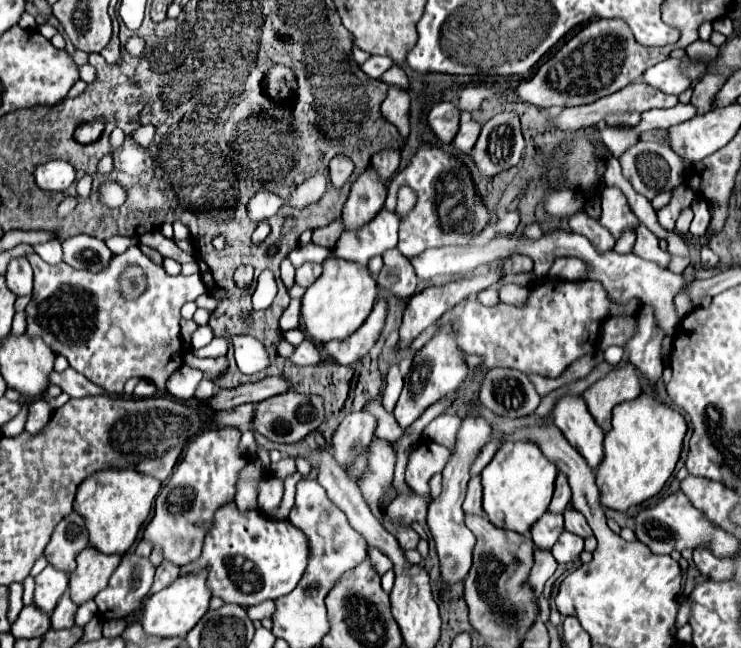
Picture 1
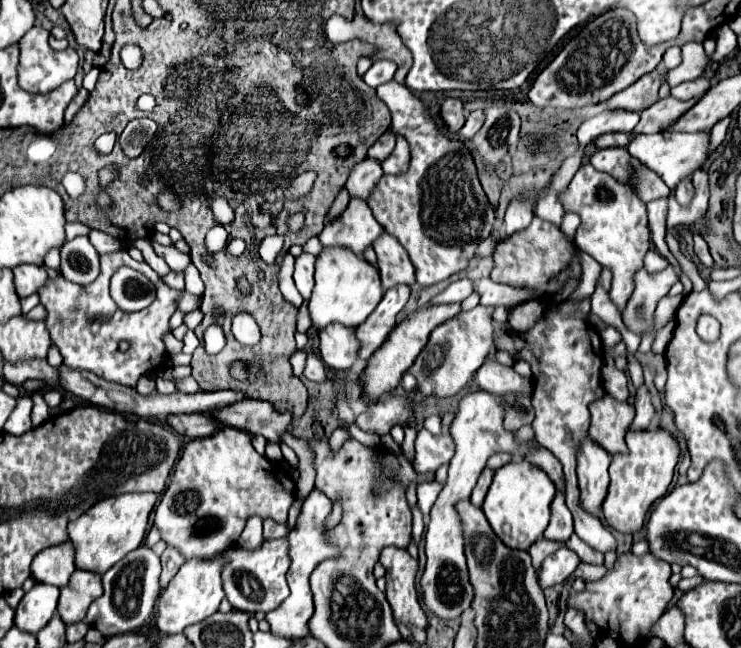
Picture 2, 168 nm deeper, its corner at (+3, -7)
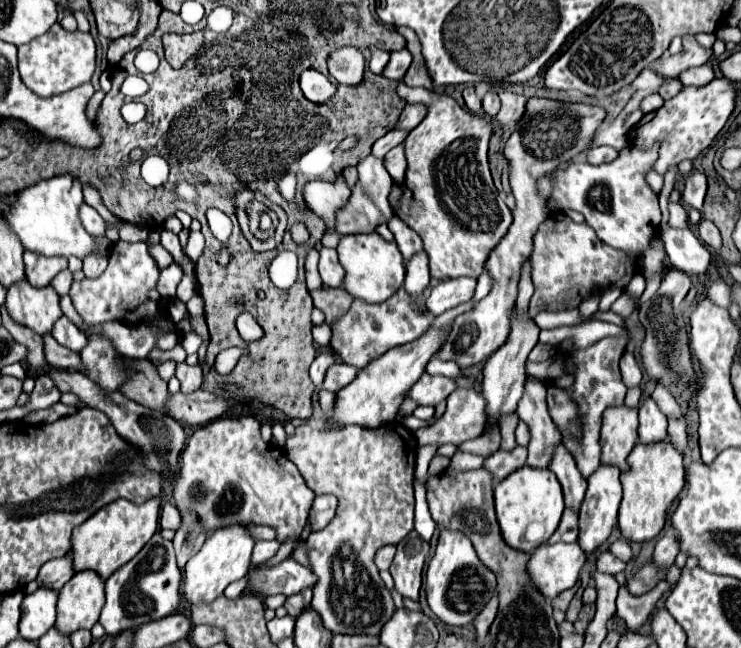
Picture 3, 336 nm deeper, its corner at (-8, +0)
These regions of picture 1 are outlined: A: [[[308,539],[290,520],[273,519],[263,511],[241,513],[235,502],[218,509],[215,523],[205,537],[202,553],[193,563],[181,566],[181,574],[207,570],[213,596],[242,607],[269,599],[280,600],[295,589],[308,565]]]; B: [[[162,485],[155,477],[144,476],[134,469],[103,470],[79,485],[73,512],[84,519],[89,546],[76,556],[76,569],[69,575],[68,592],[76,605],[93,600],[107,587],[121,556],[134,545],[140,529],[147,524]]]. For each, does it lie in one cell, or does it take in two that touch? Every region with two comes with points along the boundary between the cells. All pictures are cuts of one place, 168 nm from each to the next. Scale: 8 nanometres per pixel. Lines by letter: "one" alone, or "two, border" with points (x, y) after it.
A: one
B: two, border (89, 546), (106, 554), (121, 555)

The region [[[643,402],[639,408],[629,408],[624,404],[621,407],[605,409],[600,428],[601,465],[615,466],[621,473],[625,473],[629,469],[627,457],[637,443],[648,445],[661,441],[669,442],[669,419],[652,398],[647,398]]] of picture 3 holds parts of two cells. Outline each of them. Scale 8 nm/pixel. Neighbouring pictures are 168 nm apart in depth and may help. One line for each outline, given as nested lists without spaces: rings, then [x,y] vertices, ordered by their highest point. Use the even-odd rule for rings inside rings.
[[[647,398],[639,405],[639,424],[637,443],[648,445],[661,441],[669,442],[669,419],[656,405],[652,398]]]
[[[639,408],[605,409],[600,428],[600,463],[615,466],[621,473],[629,469],[627,457],[637,445]]]

